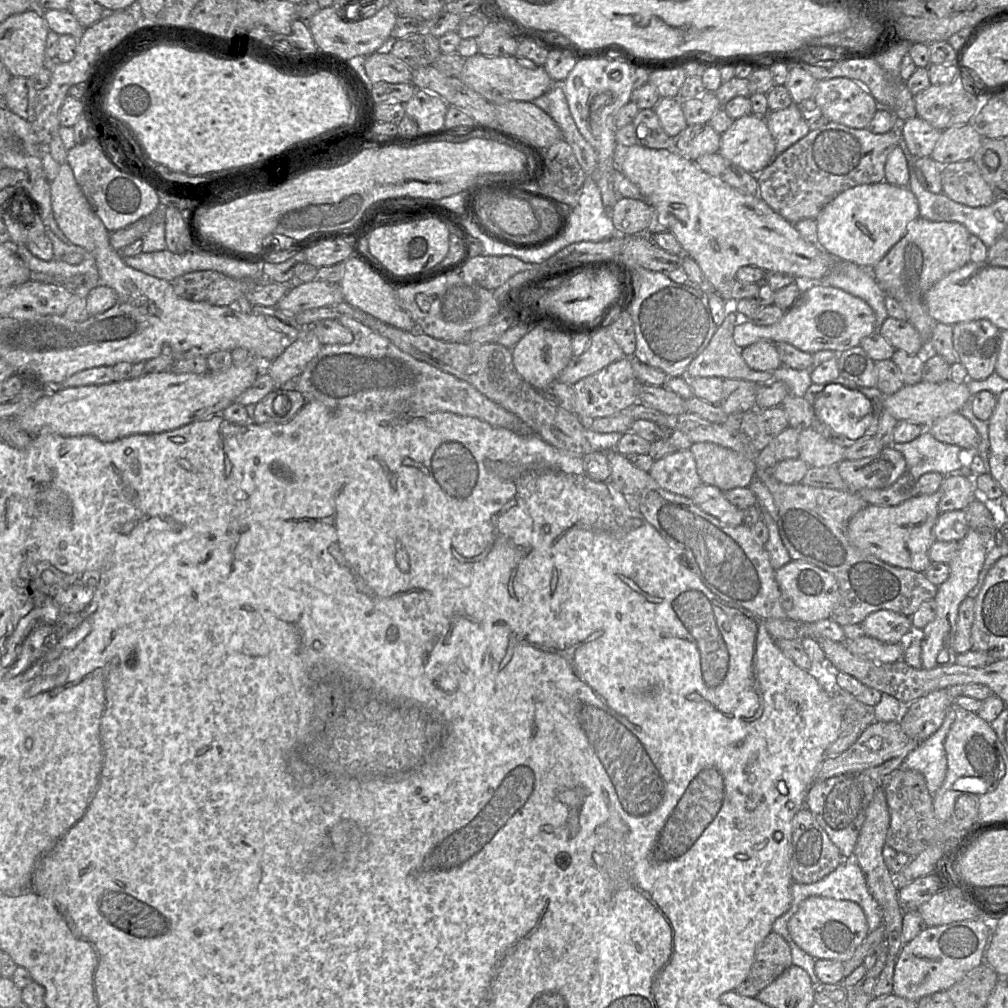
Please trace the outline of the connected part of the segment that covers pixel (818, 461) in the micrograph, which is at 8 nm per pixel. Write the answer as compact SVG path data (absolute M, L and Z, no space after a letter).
M810 427L799 431L799 458L810 467L838 465L845 459L845 449Z

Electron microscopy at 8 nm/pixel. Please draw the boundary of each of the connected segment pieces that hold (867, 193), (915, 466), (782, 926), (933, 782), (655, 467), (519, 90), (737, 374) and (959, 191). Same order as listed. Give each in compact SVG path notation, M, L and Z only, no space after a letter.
M882 181L862 184L839 193L816 218L817 242L842 262L872 269L902 238L907 225L919 217L916 197L909 187Z
M926 428L914 440L905 443L893 442L891 446L902 453L907 472L915 480L929 472L937 472L946 477L962 468L959 457L962 449L937 440Z
M842 857L841 863L834 871L832 871L823 879L815 883L801 884L801 883L793 882L791 885L791 895L792 895L792 902L791 902L790 908L774 921L772 925L772 931L779 934L788 943L791 951L792 964L804 969L809 975L810 980L815 987L815 985L819 983L819 979L816 976L816 973L814 970L815 959L809 956L804 951L802 951L794 943L794 941L792 940L789 934L788 927L787 927L788 921L797 912L800 903L810 896L819 896L824 898L832 898L837 900L849 900L849 901L855 902L862 908L865 914L869 932L875 930L881 924L882 909L880 908L877 901L869 892L866 884L865 876L853 858Z
M953 704L940 728L912 750L899 768L920 772L925 778L928 791L932 797L941 787L947 772L944 741L951 726L961 713L968 713L968 711L962 711Z
M690 449L676 450L654 461L648 473L662 489L688 498L702 484Z
M480 53L465 58L460 79L493 104L508 101L532 102L554 85L544 67L536 66L531 60L517 56L489 57Z
M729 305L729 313L707 347L690 363L686 372L689 379L720 377L757 384L768 383L774 379L774 371L755 371L743 359L742 349L735 344L733 338L734 328L740 319L740 315L732 311Z
M972 159L942 166L941 184L943 194L965 206L988 206L995 200L990 186Z

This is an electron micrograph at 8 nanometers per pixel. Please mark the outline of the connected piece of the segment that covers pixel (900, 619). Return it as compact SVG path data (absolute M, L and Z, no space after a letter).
M891 610L872 612L864 619L862 624L865 636L888 644L906 642L914 631L910 617Z

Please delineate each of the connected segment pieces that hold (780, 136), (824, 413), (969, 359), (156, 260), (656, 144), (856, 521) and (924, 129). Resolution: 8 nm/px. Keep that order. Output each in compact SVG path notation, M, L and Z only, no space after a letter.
M795 103L783 110L769 111L765 120L775 141L775 156L787 150L810 132Z
M836 383L817 393L814 413L833 432L858 439L871 424L872 404L862 393Z
M986 319L953 325L953 346L959 362L968 372L968 380L984 380L995 372L1002 331Z
M169 250L140 253L133 257L123 257L127 266L159 279L172 282L190 272L209 271L212 255L189 250L184 254L175 254Z
M653 108L640 110L632 122L638 144L650 149L675 149L675 139L662 128Z
M941 492L930 495L916 495L896 506L875 506L868 504L848 524L850 542L864 553L900 568L924 572L931 565L929 549L936 541L934 526L940 515L938 504Z
M918 116L900 122L900 132L914 158L929 157L942 133Z

